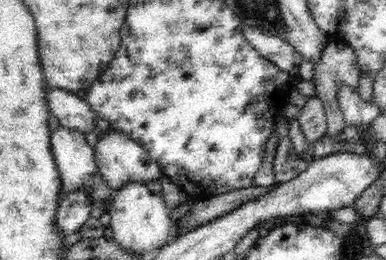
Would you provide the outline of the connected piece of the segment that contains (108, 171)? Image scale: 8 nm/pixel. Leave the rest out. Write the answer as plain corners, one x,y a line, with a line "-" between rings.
109,129
103,133
94,152
99,172
113,191
118,190
128,179
148,182
163,176
159,164
149,157
145,148
122,130

